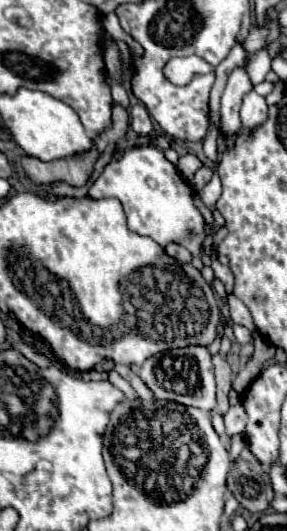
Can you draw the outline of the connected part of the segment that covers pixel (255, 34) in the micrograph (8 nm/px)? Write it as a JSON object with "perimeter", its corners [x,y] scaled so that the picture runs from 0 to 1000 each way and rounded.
{"perimeter":[[[927,49],[871,56],[871,68],[857,72],[857,94],[864,94],[864,102],[878,102],[885,94],[906,94],[913,87],[927,87],[927,64],[934,64]]]}

